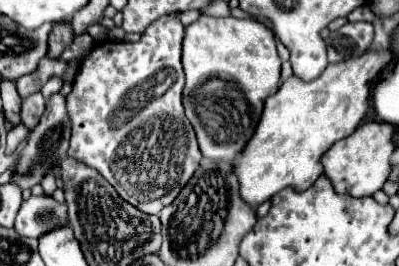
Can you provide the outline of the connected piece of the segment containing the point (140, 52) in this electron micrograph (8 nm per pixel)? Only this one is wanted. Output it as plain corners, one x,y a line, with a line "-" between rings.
163,16
147,26
141,40
97,42
93,52
81,62
67,96
67,112
71,118
71,146
67,156
95,168
117,194
145,214
159,214
175,200
181,188
189,182
201,162
201,150
191,122
187,122
181,90
185,84
181,66
183,24

